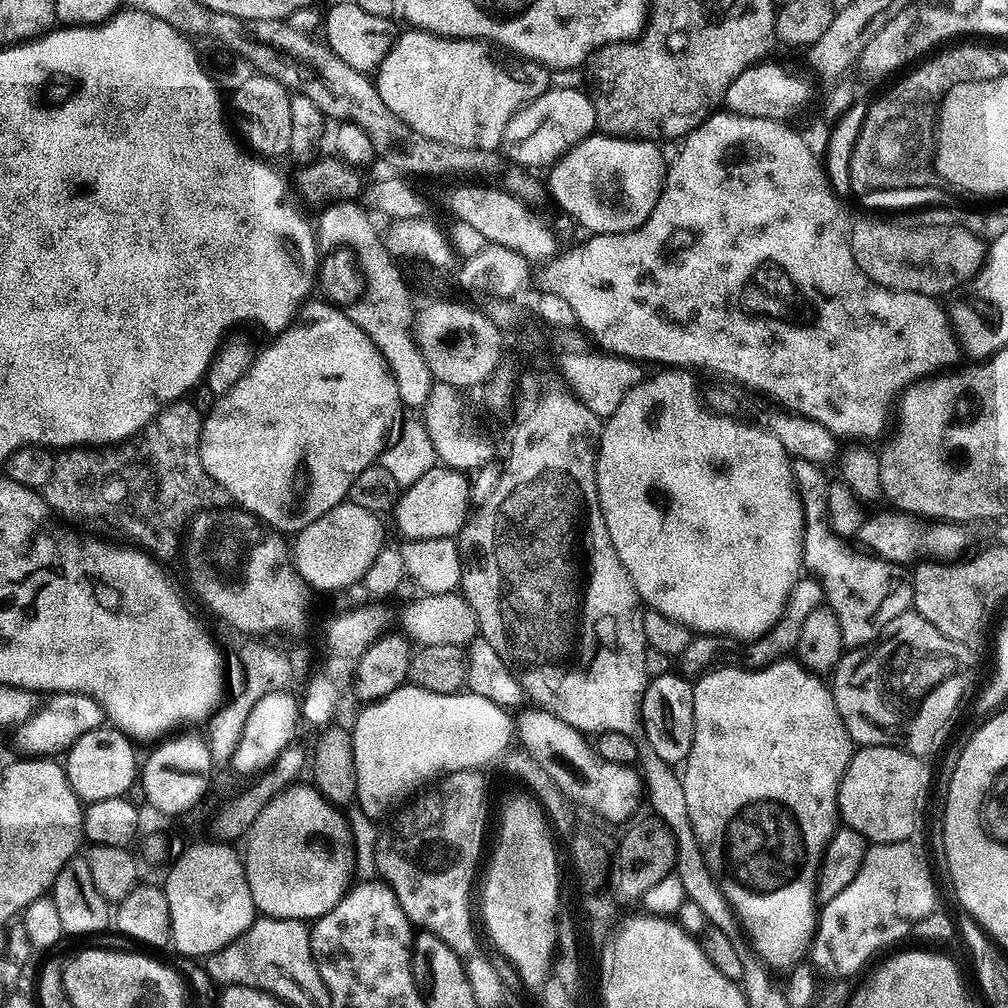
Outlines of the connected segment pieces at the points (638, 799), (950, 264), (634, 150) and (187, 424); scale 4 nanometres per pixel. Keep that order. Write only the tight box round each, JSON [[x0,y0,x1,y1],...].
[[514,706,642,824],[848,214,985,298],[546,134,666,234],[47,398,213,558]]

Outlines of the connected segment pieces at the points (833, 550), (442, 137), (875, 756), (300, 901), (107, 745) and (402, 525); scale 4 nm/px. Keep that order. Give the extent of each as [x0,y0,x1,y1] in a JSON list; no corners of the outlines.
[[803,502,912,649],[374,31,550,152],[838,746,930,844],[242,782,356,922],[62,726,138,802],[396,466,472,539]]

